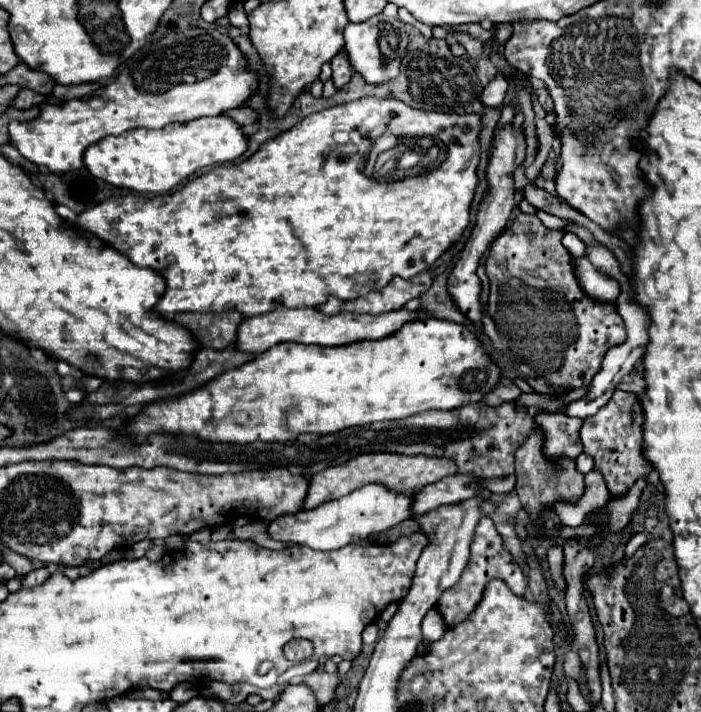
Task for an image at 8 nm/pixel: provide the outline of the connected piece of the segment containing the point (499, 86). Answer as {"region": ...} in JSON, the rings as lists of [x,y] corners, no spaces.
{"region":[[[496,74],[488,86],[484,86],[482,90],[482,102],[486,106],[494,106],[494,108],[500,108],[502,102],[504,102],[504,96],[506,96],[506,90],[508,90],[508,80],[506,76],[502,74]]]}

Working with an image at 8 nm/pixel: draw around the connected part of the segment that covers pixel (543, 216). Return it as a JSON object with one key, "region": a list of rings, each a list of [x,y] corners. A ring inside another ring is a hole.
{"region":[[[537,210],[536,216],[541,220],[541,222],[550,229],[561,229],[565,230],[569,225],[569,222],[560,219],[554,215],[548,214],[547,212],[542,212],[542,210]]]}

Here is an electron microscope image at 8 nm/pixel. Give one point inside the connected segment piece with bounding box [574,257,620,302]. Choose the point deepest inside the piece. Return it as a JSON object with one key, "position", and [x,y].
{"position":[605,289]}

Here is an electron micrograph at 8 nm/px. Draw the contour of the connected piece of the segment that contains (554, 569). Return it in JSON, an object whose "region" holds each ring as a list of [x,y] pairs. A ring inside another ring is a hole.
{"region":[[[552,546],[548,552],[548,570],[552,574],[552,580],[556,582],[556,586],[560,590],[566,588],[564,576],[562,576],[562,548],[560,546]]]}

